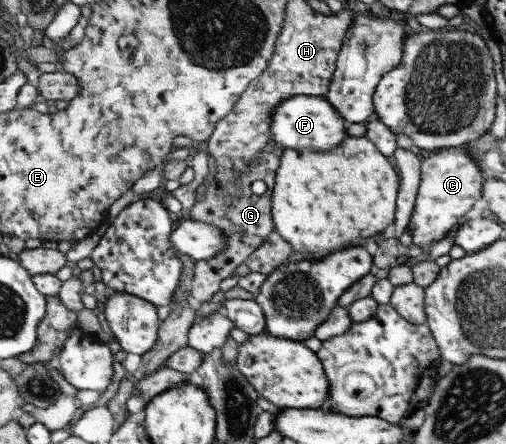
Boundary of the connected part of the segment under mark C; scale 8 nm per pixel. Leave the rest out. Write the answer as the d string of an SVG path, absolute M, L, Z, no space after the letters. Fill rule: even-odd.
M468 145L446 147L424 159L416 210L412 216L412 224L407 228L413 235L412 243L429 248L435 240L442 240L454 232L468 218L478 198L483 196L485 180L482 166L472 159Z

